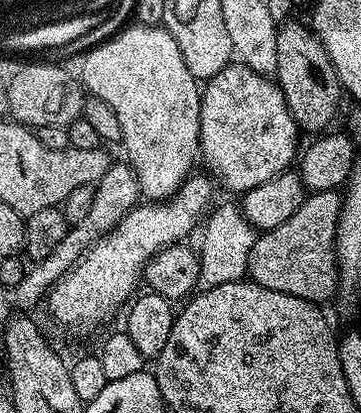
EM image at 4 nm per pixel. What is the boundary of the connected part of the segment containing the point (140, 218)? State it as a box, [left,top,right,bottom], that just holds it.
[44,174,215,331]

